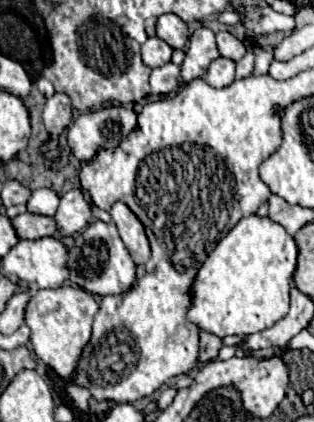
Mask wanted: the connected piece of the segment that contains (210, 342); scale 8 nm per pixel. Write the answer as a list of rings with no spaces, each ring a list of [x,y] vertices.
[[[202,332],[200,334],[200,352],[198,352],[198,366],[204,366],[206,362],[214,360],[218,356],[218,350],[222,346],[222,340],[214,334]]]

